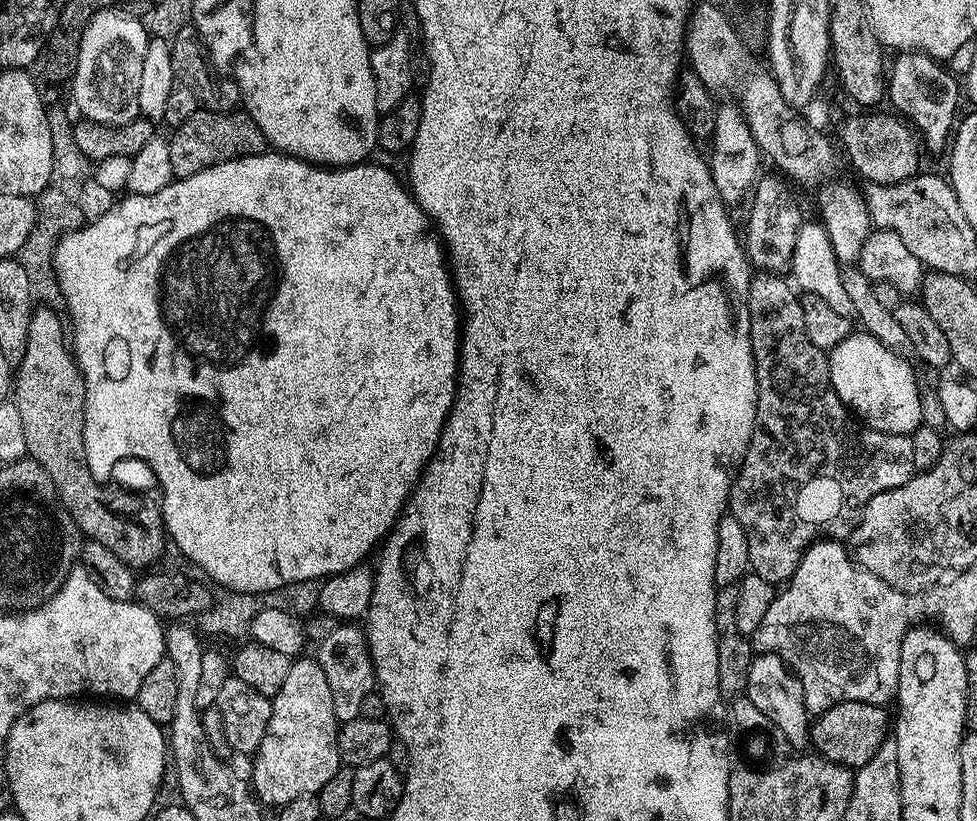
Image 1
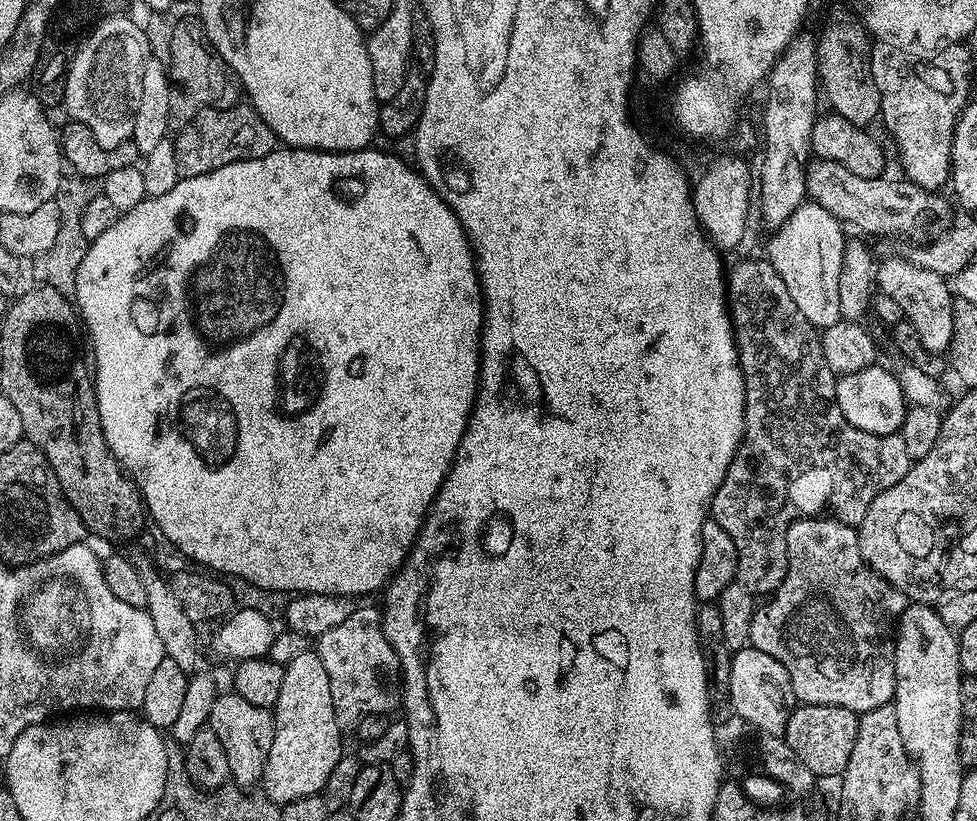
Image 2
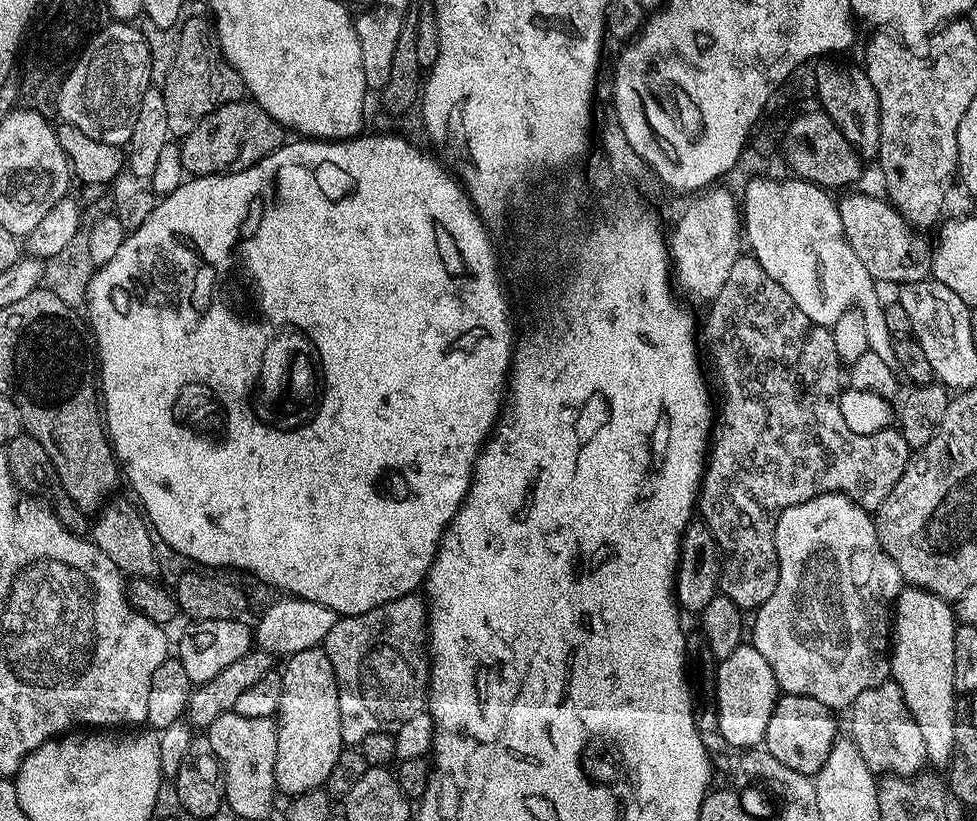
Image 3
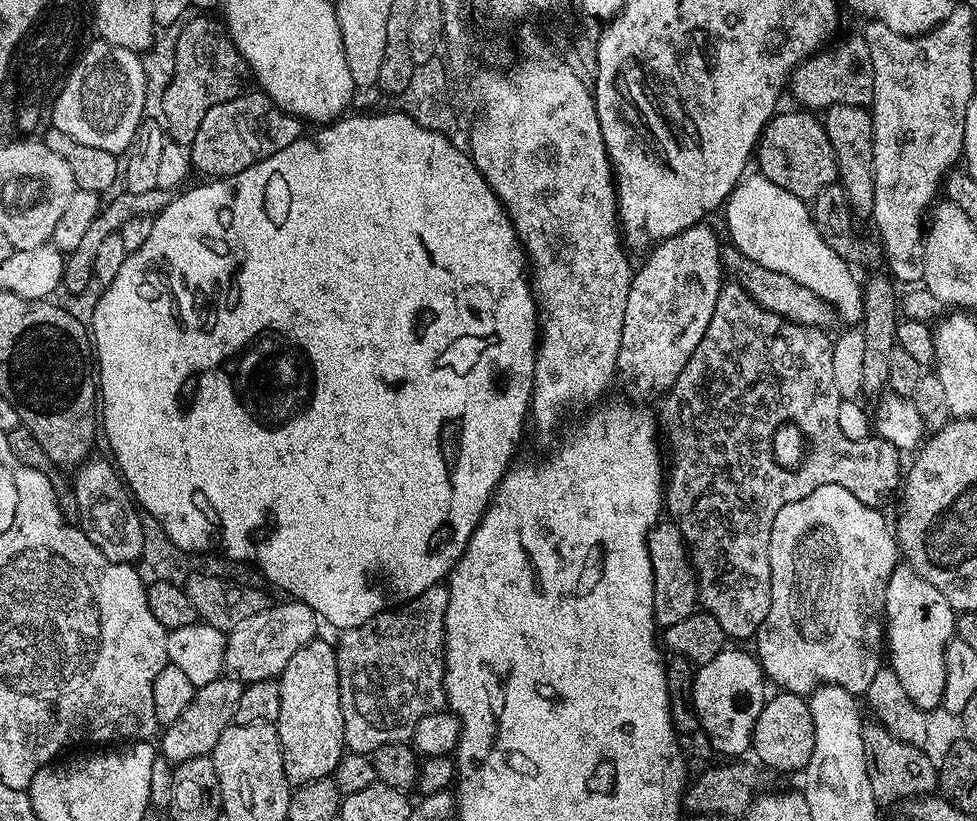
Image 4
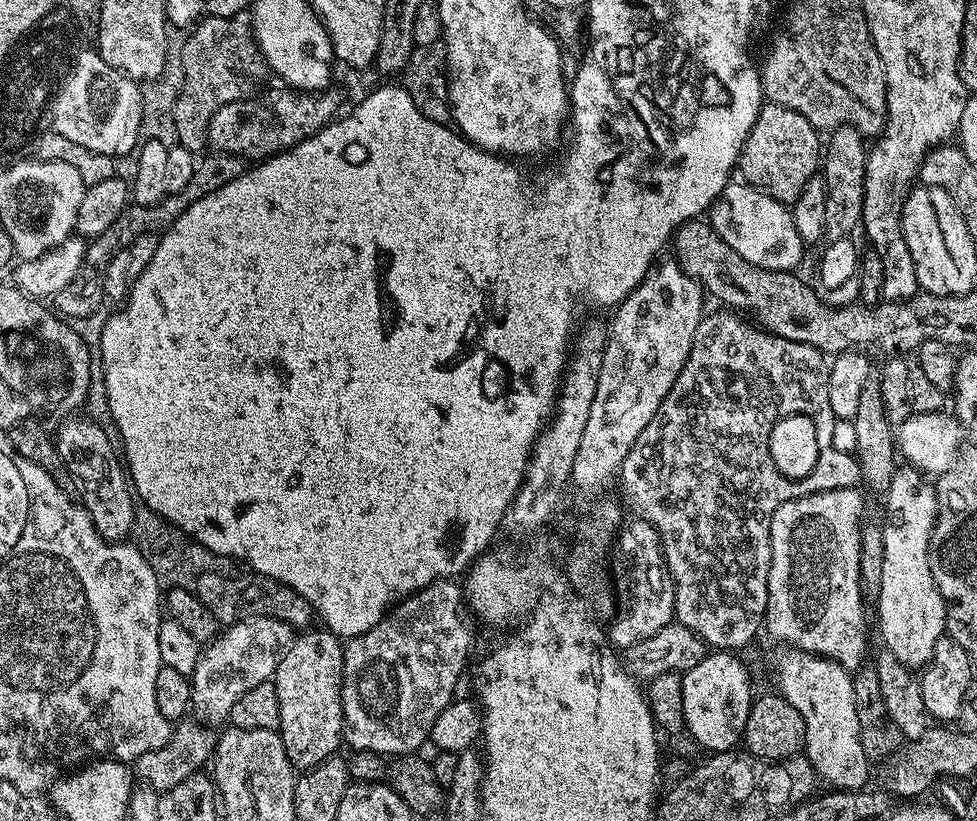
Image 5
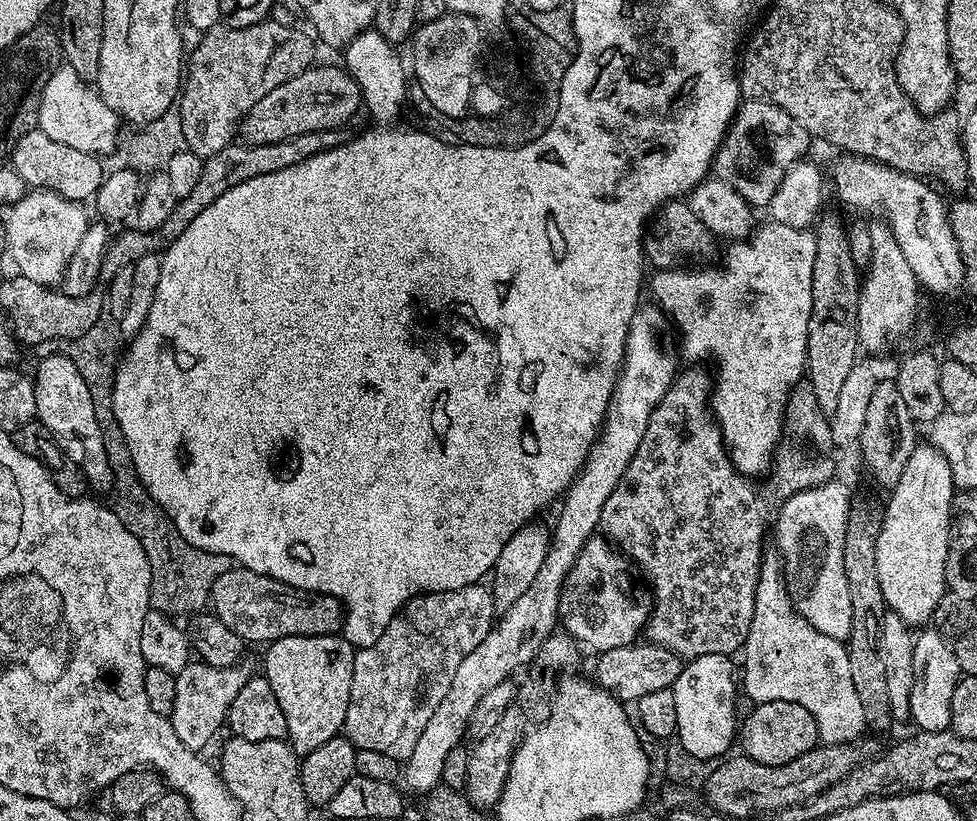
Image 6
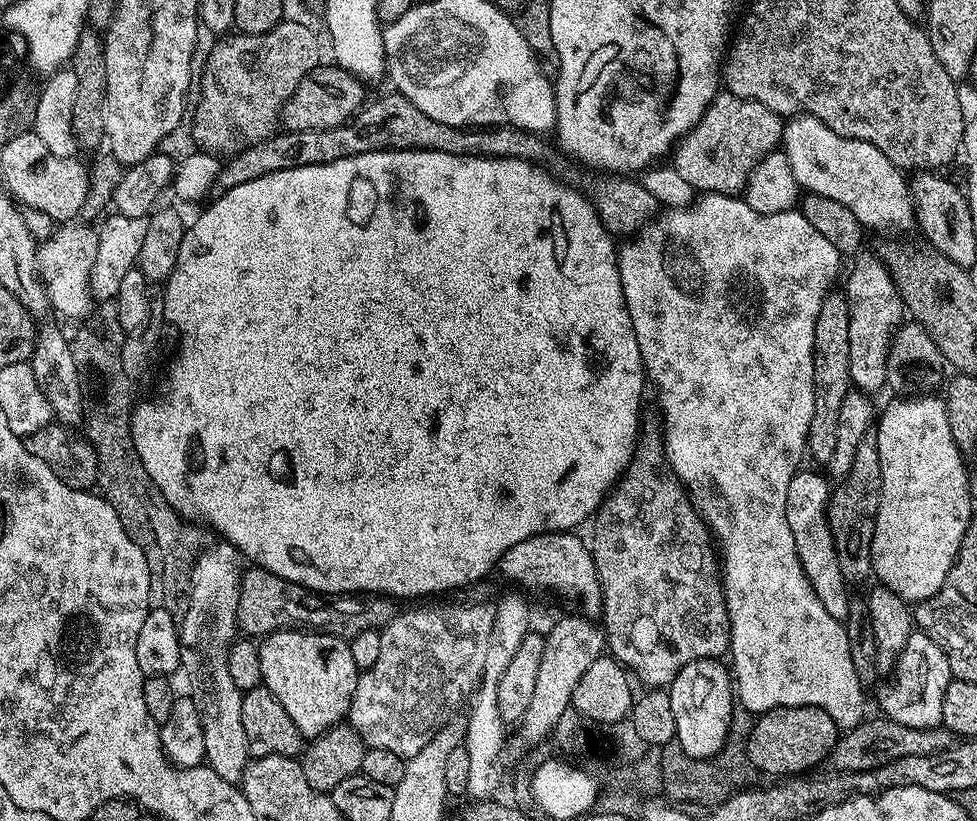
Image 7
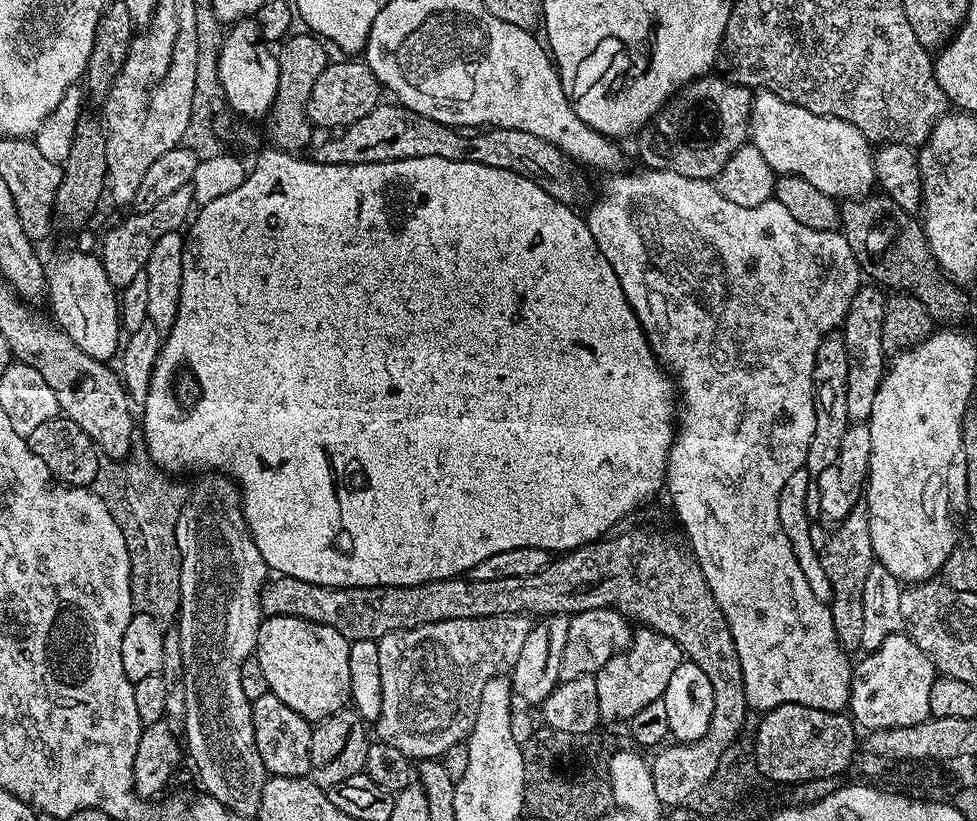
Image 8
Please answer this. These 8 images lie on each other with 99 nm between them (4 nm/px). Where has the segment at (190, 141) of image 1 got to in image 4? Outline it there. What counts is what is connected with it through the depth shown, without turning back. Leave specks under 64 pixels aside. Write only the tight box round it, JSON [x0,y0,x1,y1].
[190,90,302,178]

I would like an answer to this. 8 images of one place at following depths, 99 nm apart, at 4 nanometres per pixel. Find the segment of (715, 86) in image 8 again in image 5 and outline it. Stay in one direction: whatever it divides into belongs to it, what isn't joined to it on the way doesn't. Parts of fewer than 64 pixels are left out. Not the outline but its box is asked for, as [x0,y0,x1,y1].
[740,102,822,206]

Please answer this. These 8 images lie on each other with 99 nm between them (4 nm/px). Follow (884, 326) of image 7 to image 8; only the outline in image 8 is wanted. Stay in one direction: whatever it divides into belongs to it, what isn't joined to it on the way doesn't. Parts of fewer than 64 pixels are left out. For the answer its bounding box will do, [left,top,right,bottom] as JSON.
[842,286,886,422]

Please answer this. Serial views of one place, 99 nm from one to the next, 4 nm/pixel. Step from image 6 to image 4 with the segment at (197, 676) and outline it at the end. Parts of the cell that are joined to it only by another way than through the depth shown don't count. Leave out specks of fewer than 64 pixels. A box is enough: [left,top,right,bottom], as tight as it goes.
[225,600,318,683]

